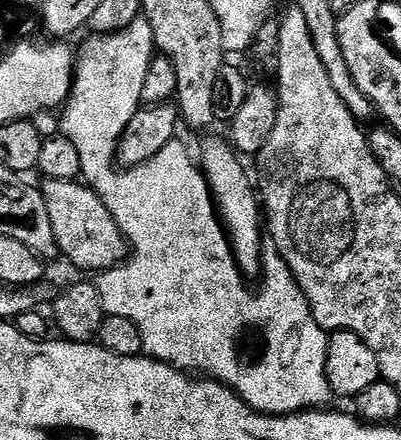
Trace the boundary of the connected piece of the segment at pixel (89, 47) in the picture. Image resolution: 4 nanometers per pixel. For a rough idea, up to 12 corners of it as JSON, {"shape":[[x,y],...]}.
{"shape":[[76,52],[60,130],[131,248],[95,282],[144,354],[263,415],[321,409],[329,335],[237,268],[181,141],[117,162],[155,54]]}

